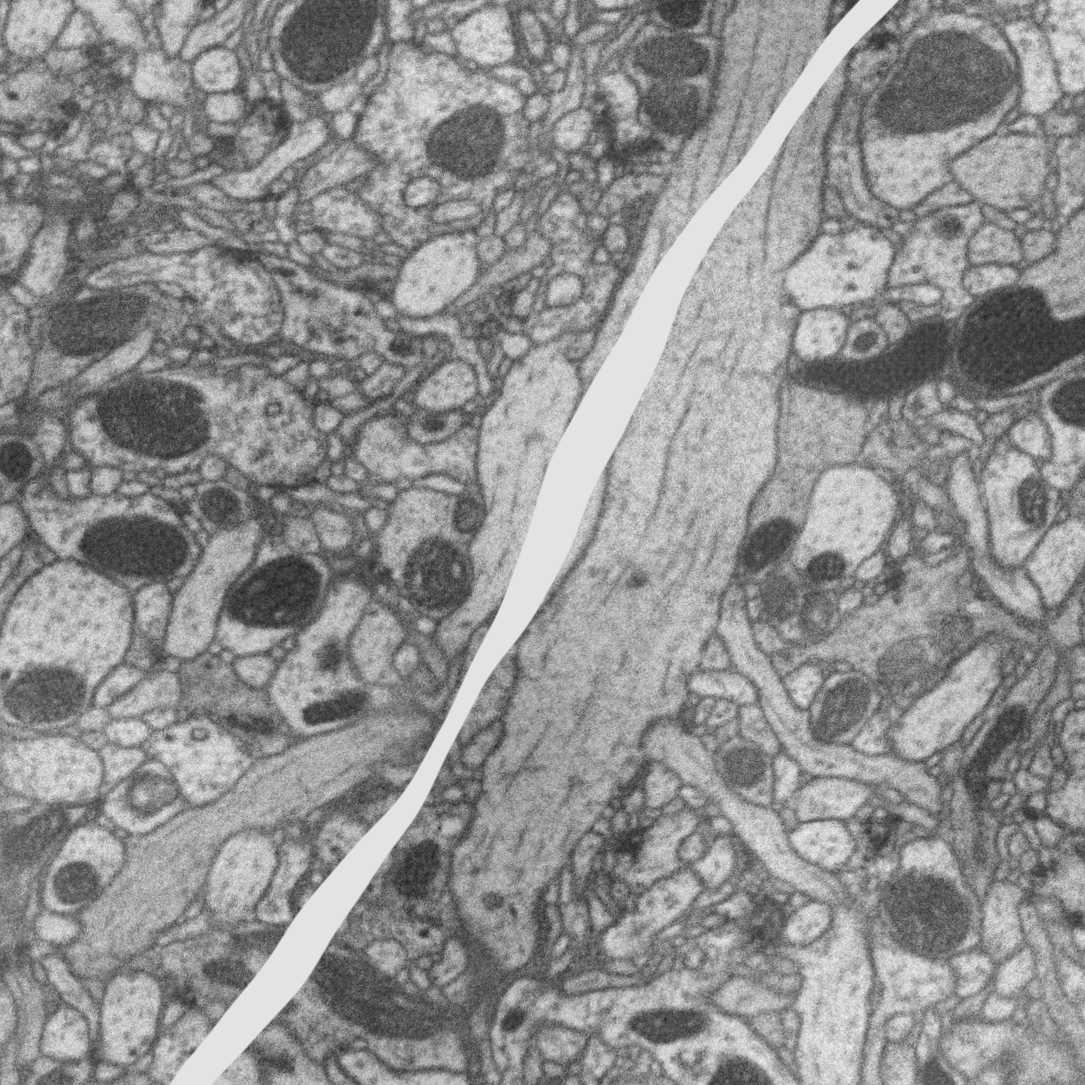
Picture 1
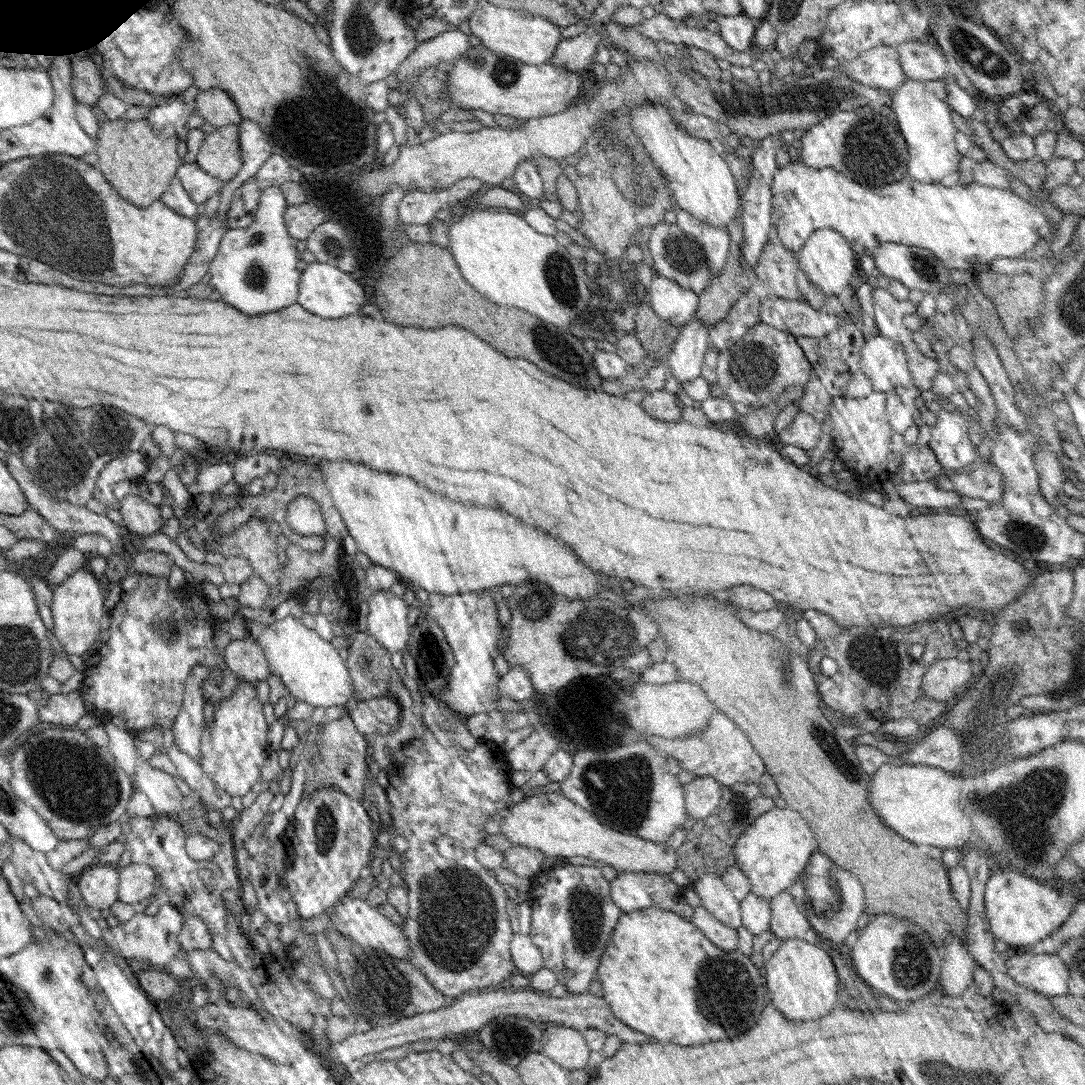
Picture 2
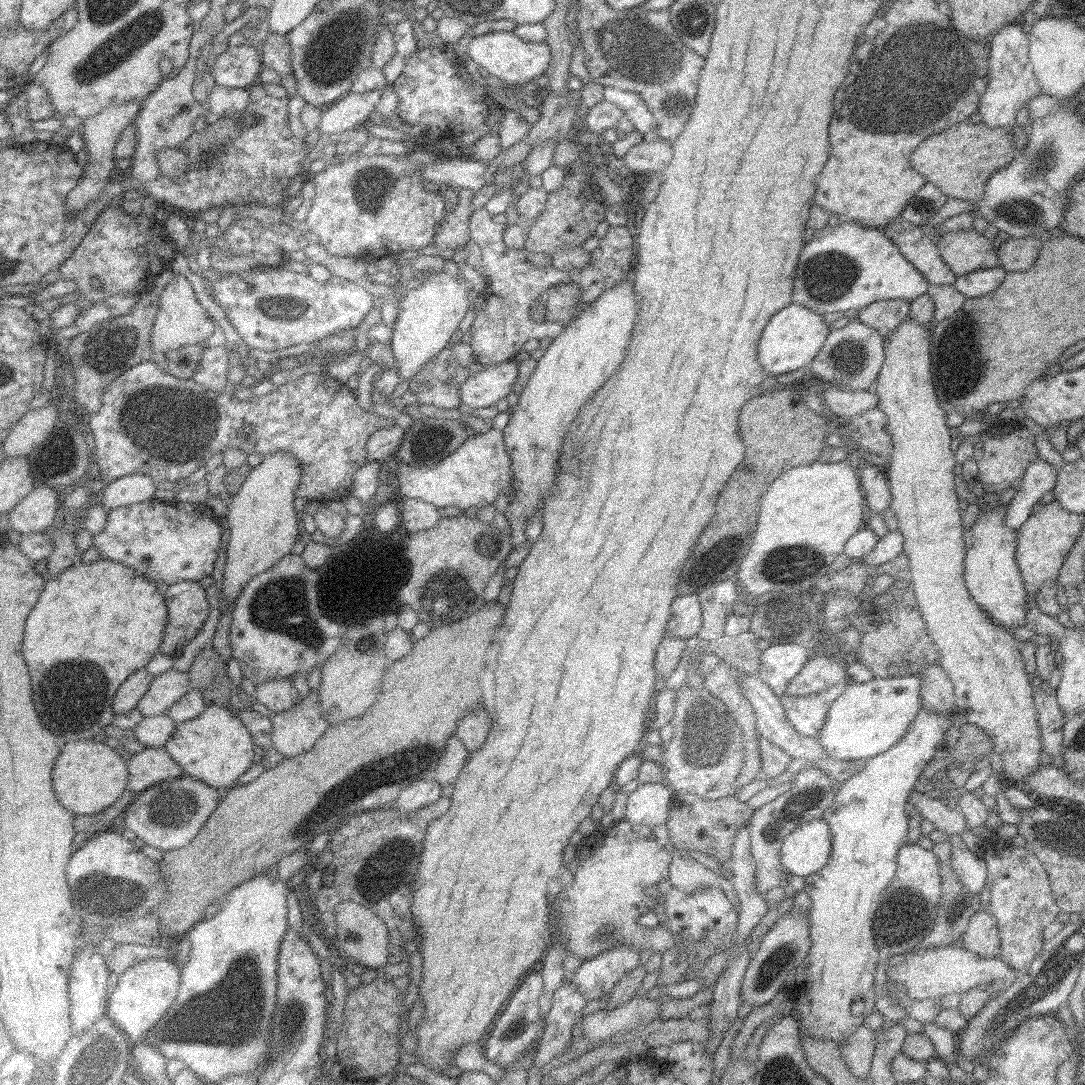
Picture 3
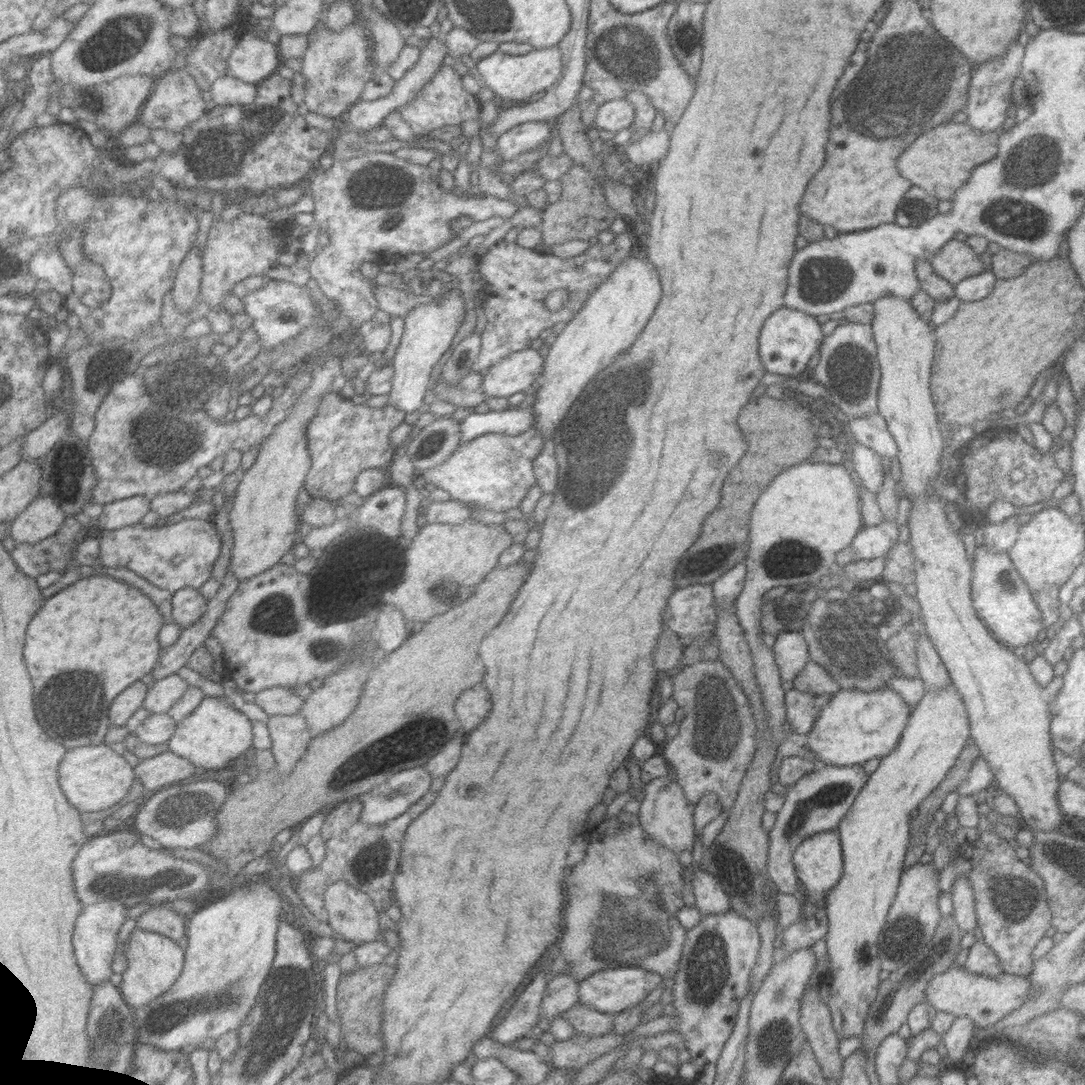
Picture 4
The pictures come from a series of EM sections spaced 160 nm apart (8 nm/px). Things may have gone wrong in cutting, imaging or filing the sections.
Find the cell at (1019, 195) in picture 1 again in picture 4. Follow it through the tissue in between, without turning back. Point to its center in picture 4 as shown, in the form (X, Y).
(942, 160)

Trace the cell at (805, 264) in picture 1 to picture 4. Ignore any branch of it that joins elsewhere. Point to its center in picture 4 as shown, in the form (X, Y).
(1025, 199)

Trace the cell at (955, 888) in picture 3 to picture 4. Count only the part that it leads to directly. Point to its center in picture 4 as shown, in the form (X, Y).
(903, 990)

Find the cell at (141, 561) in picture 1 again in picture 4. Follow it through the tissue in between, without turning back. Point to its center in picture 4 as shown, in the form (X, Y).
(181, 555)

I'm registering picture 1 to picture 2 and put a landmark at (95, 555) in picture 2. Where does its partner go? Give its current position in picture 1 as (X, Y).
(548, 69)

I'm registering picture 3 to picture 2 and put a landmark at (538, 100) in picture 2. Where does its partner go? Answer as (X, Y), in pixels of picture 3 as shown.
(977, 561)

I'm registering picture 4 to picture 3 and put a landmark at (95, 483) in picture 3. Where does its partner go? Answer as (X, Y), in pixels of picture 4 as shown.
(91, 506)

